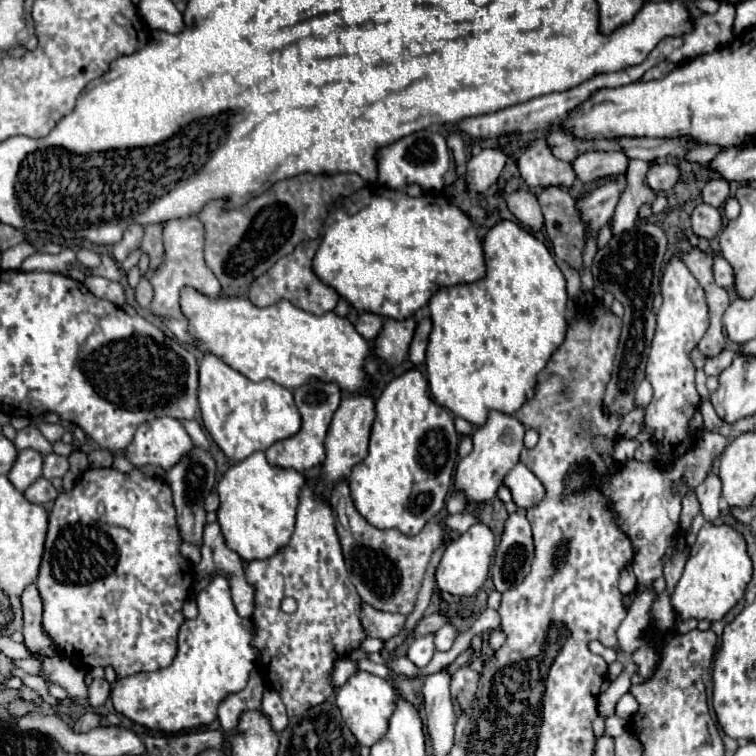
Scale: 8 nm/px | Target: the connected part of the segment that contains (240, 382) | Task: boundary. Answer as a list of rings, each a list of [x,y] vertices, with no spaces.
[[[205,354],[199,366],[199,406],[211,438],[235,462],[249,458],[257,450],[265,452],[273,442],[291,438],[301,428],[301,416],[291,390],[273,380],[251,382],[215,354]]]

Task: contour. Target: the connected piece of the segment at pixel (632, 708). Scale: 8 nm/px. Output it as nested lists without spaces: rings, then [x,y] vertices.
[[[627,692],[619,702],[617,702],[617,716],[629,720],[637,712],[637,700]]]

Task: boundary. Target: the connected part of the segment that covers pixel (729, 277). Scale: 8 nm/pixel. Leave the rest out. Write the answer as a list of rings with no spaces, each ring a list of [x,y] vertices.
[[[715,256],[715,262],[713,262],[713,278],[723,288],[733,286],[733,280],[735,280],[733,268],[729,266],[729,262],[723,256]]]

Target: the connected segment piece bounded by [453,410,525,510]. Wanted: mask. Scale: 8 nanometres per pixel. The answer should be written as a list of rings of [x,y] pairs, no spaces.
[[[491,410],[487,416],[487,422],[479,426],[473,434],[473,450],[469,456],[465,456],[455,472],[455,488],[467,494],[467,508],[475,510],[477,506],[489,502],[495,498],[497,488],[503,484],[503,476],[519,462],[519,454],[523,450],[523,434],[525,426],[509,414]]]

